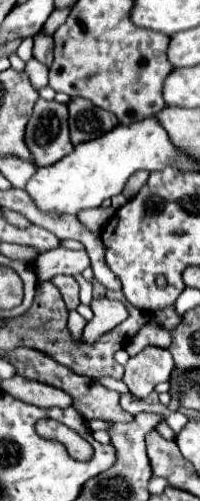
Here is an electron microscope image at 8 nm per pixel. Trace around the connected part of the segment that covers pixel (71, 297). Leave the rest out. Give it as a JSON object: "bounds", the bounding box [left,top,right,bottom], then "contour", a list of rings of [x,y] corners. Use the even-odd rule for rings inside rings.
{"bounds":[51,274,79,304],"contour":[[[59,274],[59,276],[53,276],[51,278],[53,284],[57,284],[59,290],[63,290],[63,300],[65,304],[79,304],[79,282],[73,278],[73,276],[65,276],[65,274]]]}

